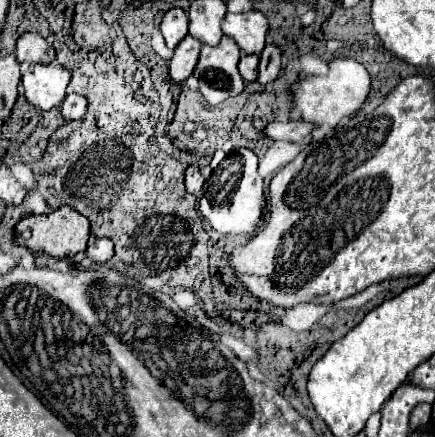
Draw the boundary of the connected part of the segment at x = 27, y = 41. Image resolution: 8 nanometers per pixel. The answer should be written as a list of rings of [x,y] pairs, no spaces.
[[[36,32],[22,34],[18,38],[16,50],[18,50],[18,60],[20,62],[48,64],[48,62],[54,62],[54,58],[56,58],[56,50],[54,50],[52,42],[48,42],[46,38],[42,38]]]

